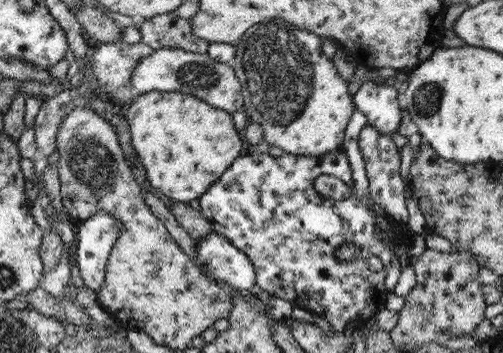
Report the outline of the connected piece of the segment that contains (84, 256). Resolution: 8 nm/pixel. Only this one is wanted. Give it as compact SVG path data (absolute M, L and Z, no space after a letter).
M103 211L77 224L77 228L75 264L84 287L96 293L103 288L105 264L116 237L120 235L120 228L114 218Z

